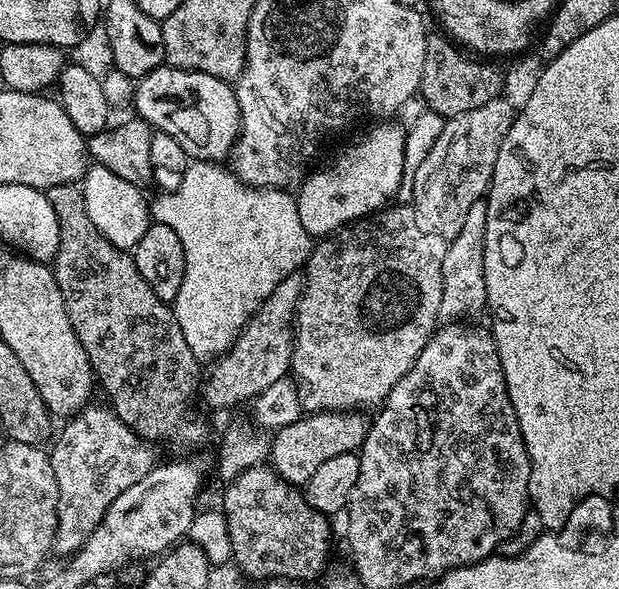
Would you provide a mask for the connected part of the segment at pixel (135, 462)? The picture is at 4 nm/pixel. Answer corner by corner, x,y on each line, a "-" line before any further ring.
88,406
77,415
66,421
63,433
54,437
55,445
50,445
49,455
53,474
57,474
57,490
59,491
59,513
57,514
57,530
55,531
54,551
60,552
63,558
70,557
79,551
84,543
91,538
100,522
105,518
106,511
122,491
135,482
140,482
156,468
157,459
150,443
141,437
115,413
114,408
94,408

